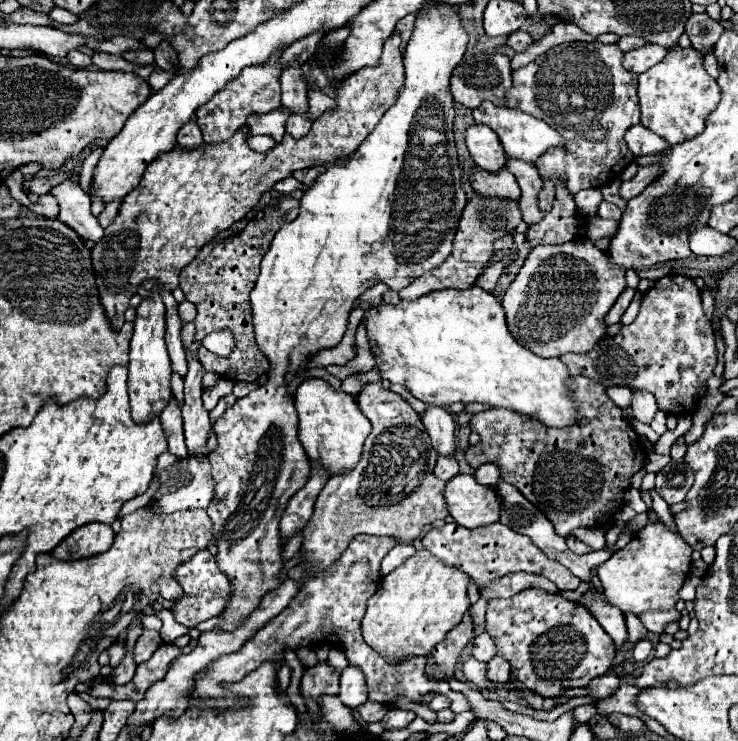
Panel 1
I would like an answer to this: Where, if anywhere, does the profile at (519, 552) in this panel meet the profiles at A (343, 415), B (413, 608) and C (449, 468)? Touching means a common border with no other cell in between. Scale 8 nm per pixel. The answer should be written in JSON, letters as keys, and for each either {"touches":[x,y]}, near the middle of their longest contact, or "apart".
{"A":"apart","B":{"touches":[446,563]},"C":"apart"}

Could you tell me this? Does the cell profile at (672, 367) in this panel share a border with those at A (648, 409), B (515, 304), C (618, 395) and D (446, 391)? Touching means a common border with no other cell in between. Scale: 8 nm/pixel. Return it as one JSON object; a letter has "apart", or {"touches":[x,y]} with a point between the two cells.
{"A":{"touches":[651,393]},"B":{"touches":[585,352]},"C":{"touches":[619,385]},"D":{"touches":[565,365]}}

